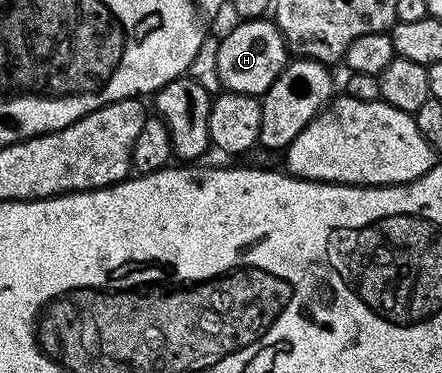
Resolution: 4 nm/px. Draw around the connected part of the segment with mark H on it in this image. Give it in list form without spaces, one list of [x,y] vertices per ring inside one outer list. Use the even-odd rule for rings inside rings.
[[[265,17],[251,18],[237,24],[239,26],[232,27],[219,44],[218,51],[214,54],[214,70],[229,93],[261,96],[285,68],[288,47],[277,24],[272,20]]]

